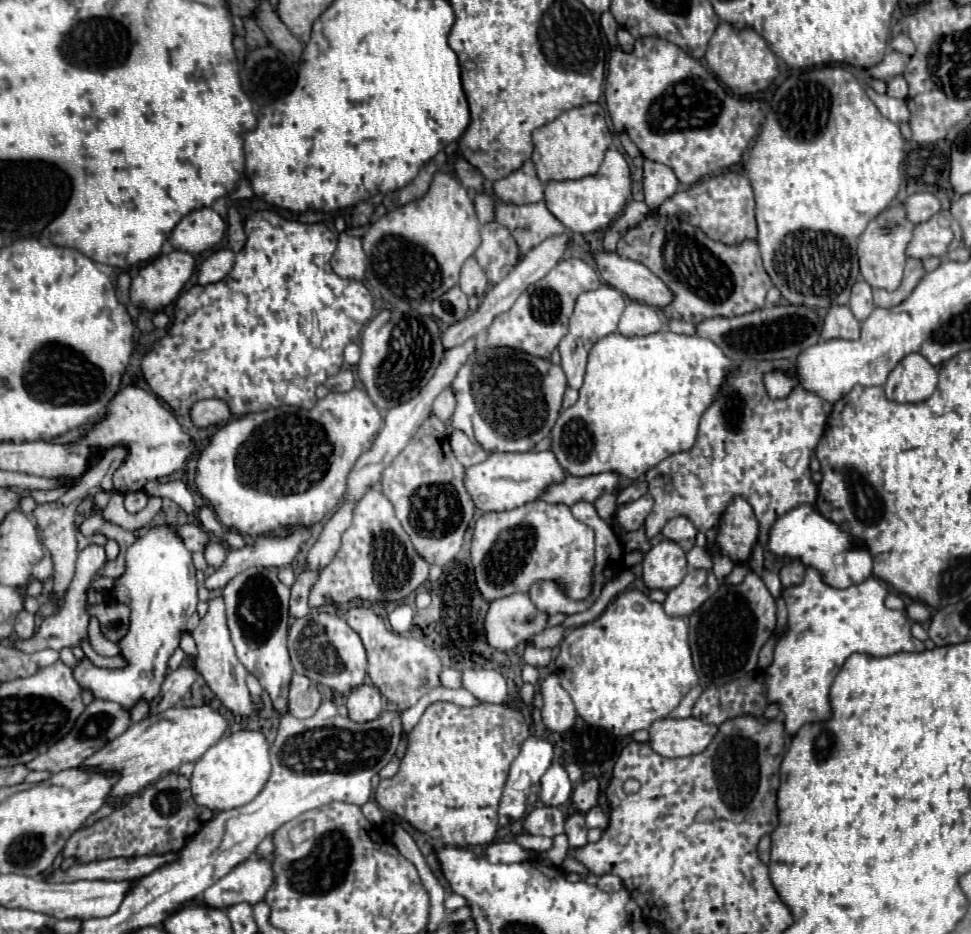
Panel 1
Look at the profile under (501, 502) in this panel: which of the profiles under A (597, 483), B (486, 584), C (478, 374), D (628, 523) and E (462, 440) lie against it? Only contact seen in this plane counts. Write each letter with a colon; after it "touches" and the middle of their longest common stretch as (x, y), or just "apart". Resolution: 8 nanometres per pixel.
A: touches (549, 485)
B: touches (509, 509)
C: touches (510, 451)
D: apart
E: touches (479, 462)

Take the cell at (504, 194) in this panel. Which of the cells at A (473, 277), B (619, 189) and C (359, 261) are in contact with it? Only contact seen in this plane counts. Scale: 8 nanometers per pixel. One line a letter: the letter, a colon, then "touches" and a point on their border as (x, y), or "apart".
A: apart
B: touches (543, 193)
C: apart

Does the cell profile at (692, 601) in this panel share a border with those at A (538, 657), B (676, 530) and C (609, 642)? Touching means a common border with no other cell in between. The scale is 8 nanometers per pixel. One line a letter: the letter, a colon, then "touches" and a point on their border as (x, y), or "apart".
A: apart
B: apart
C: touches (670, 615)

